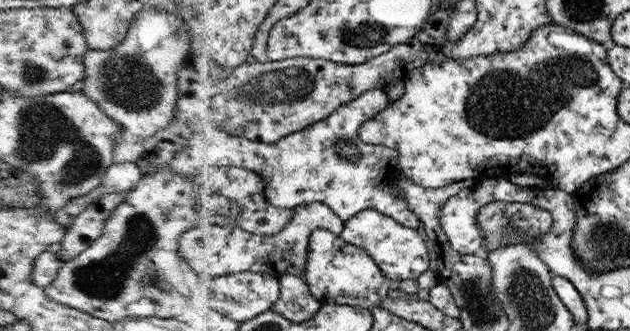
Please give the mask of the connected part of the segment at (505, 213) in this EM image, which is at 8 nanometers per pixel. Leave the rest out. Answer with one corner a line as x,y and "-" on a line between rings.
491,202
481,207
479,226
485,232
485,250
489,253
509,243
523,243
525,238
539,238
539,234
552,230
553,218
544,207
532,203

